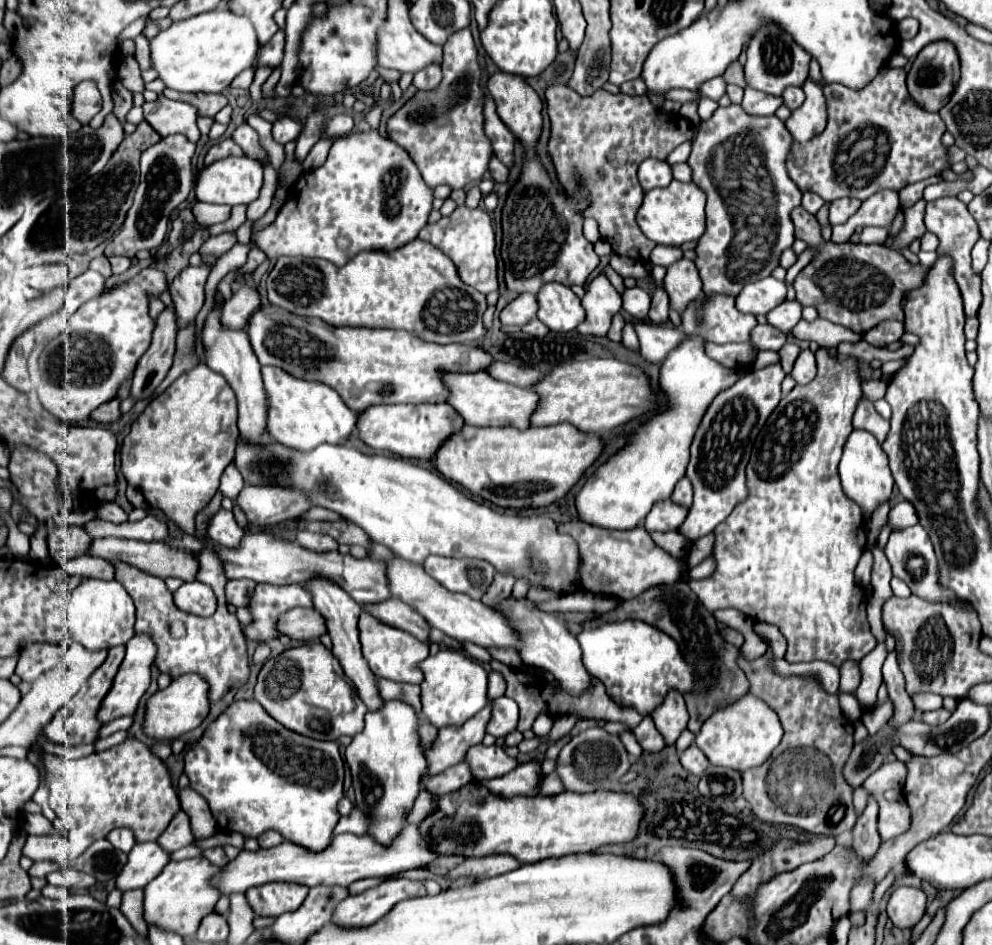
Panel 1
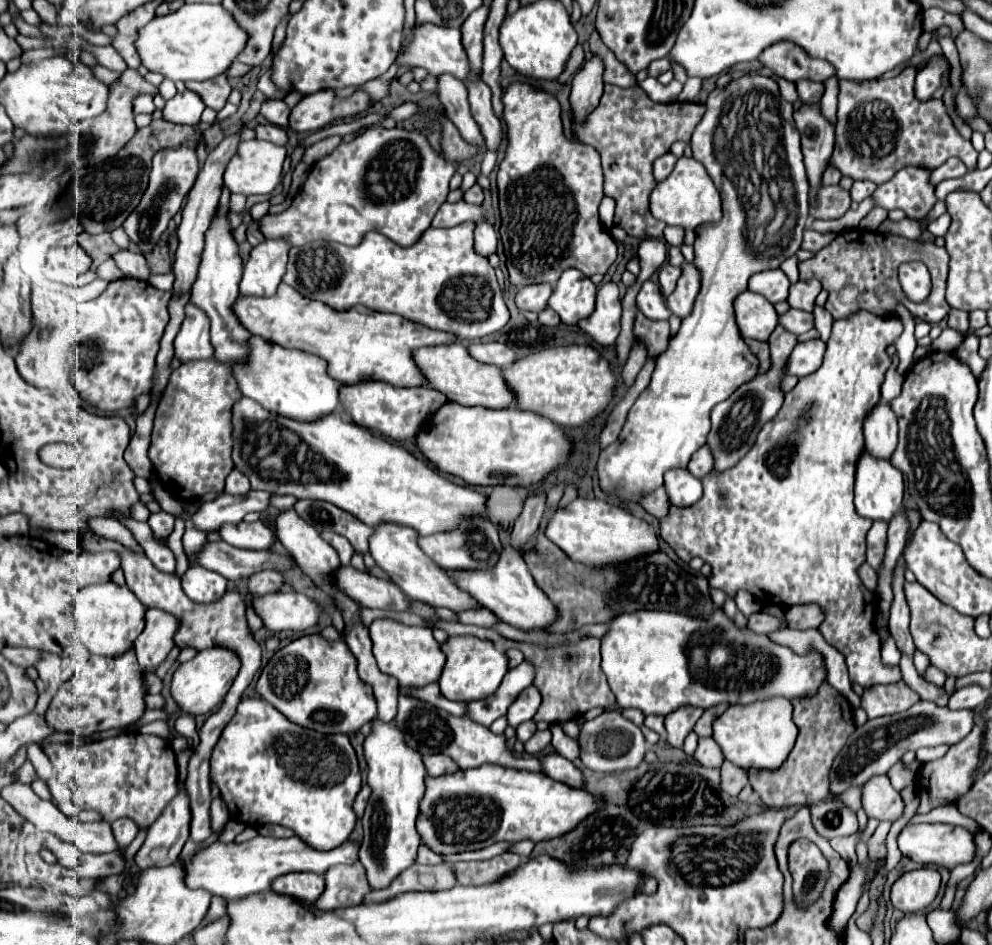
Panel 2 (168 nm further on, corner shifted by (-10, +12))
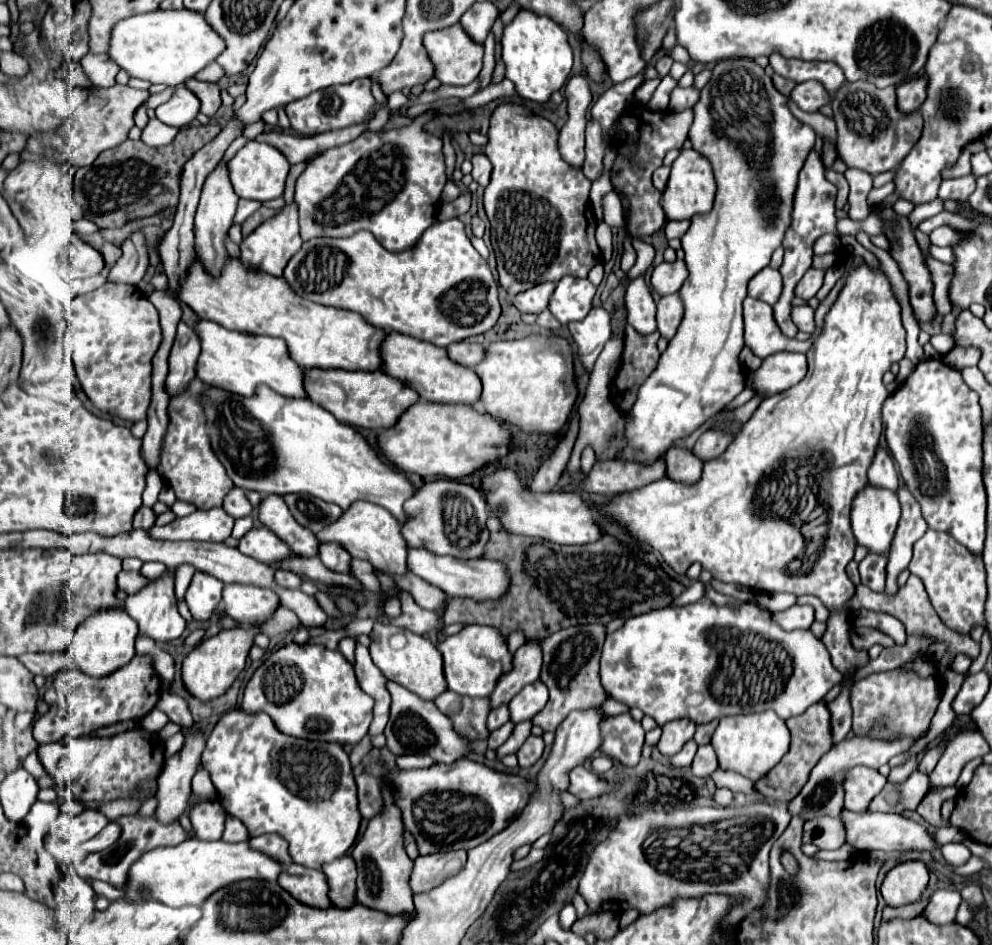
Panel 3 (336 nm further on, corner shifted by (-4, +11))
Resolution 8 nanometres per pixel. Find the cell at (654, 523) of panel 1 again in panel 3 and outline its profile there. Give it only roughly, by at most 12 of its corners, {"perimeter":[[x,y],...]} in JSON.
{"perimeter":[[670,448],[664,456],[666,476],[696,484],[702,462],[692,450]]}

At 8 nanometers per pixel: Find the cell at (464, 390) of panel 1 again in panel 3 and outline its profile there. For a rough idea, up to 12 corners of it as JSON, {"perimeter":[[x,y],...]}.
{"perimeter":[[390,332],[386,374],[422,400],[470,404],[482,382],[444,348]]}

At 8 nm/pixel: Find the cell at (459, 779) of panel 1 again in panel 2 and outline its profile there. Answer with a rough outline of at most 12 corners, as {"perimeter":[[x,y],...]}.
{"perimeter":[[428,755],[424,761],[430,777],[458,771],[446,755]]}

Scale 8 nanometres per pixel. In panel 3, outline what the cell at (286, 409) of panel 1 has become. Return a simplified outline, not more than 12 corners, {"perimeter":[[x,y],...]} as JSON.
{"perimeter":[[210,320],[196,376],[240,396],[308,398],[280,338]]}

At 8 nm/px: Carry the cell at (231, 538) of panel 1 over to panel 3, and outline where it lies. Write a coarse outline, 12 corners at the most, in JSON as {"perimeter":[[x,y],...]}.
{"perimeter":[[266,526],[242,536],[238,550],[264,564],[294,556]]}

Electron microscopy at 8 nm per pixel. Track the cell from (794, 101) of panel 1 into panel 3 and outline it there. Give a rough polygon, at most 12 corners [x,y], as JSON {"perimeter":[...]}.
{"perimeter":[[802,82],[792,100],[806,112],[830,102],[820,82]]}

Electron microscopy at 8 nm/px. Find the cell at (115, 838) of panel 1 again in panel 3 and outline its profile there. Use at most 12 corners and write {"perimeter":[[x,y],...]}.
{"perimeter":[[110,822],[100,834],[82,844],[84,852],[112,846],[122,828]]}

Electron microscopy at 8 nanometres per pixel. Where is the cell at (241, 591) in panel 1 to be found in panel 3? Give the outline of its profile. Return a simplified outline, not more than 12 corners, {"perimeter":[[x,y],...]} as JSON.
{"perimeter":[[278,570],[276,584],[282,588],[298,588],[302,576]]}

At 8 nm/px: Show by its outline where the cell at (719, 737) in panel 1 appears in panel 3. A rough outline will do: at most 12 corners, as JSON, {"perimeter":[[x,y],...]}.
{"perimeter":[[776,712],[720,720],[722,770],[758,780],[790,750]]}

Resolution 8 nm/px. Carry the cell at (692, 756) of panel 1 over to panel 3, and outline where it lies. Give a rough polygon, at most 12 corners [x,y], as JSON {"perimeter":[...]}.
{"perimeter":[[700,746],[690,768],[710,776],[718,768],[714,748]]}

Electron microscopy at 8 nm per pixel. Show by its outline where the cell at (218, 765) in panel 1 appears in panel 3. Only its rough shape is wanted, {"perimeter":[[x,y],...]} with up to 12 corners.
{"perimeter":[[226,712],[202,766],[250,836],[296,864],[346,854],[360,812],[340,744]]}

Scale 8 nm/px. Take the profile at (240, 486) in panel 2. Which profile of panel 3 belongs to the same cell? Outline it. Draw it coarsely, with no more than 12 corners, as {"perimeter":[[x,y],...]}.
{"perimeter":[[242,488],[226,494],[222,508],[242,518],[252,514],[252,506]]}

